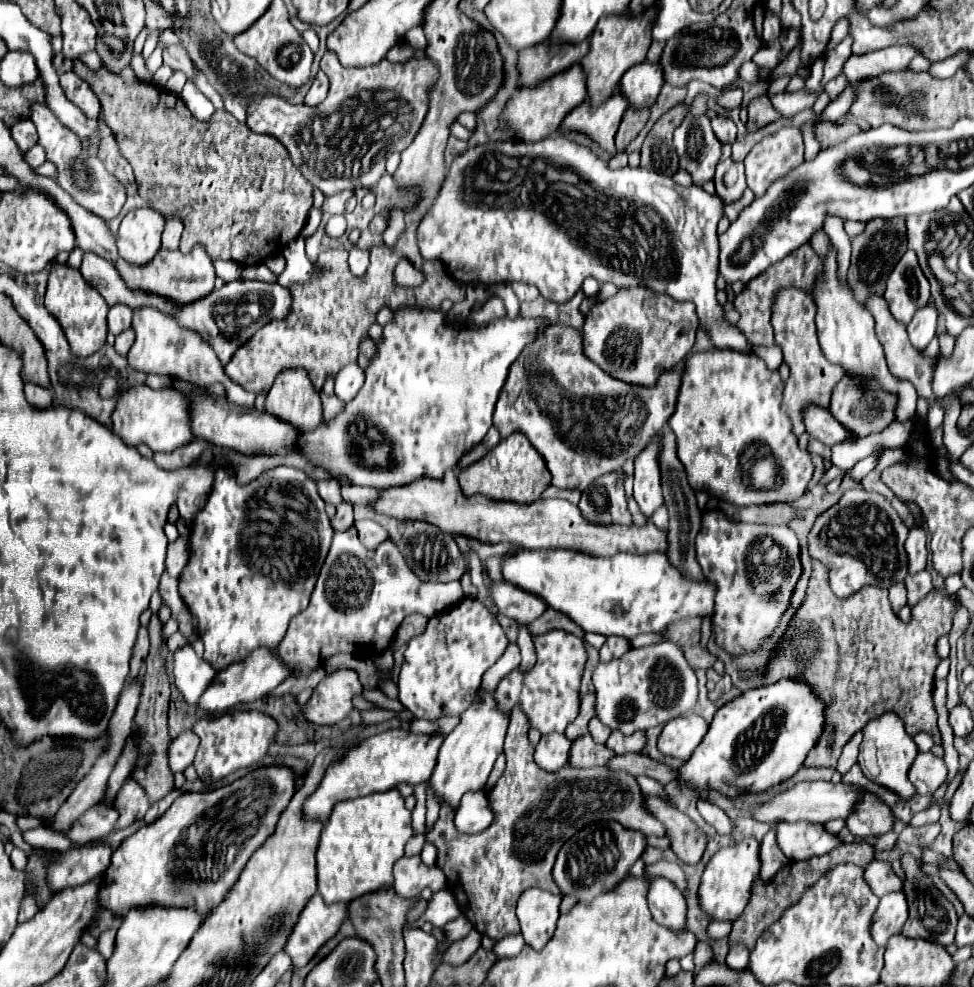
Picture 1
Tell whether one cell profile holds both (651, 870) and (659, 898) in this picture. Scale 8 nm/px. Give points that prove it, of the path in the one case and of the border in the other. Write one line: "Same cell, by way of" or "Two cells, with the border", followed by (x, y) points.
Two cells, with the border (647, 879), (669, 880), (677, 888), (677, 891), (680, 891), (684, 894)

